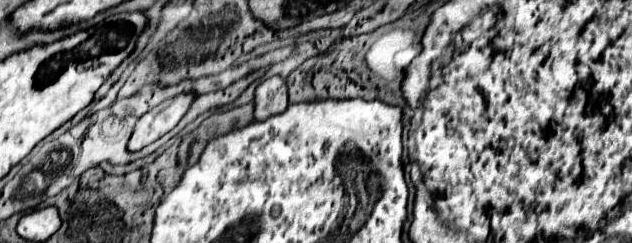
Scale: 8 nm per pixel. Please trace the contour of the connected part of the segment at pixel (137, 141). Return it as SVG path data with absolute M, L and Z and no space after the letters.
M182 92L182 94L162 102L160 106L152 108L150 112L146 112L138 120L138 124L132 132L132 138L128 142L128 148L140 150L140 148L148 146L150 142L154 142L156 138L160 138L162 134L170 132L180 122L180 118L188 112L188 108L192 106L194 100L196 100L194 92Z

